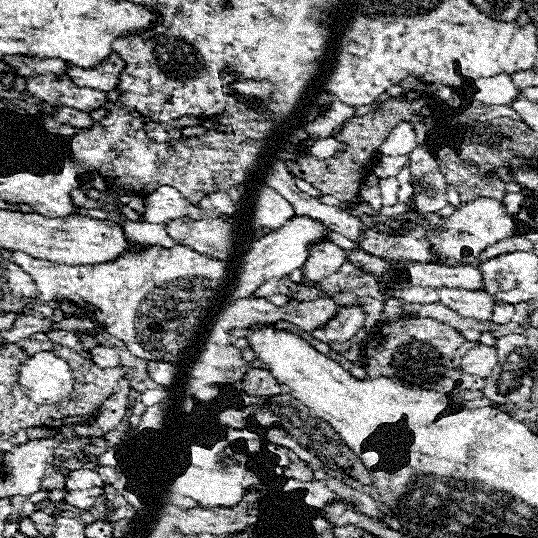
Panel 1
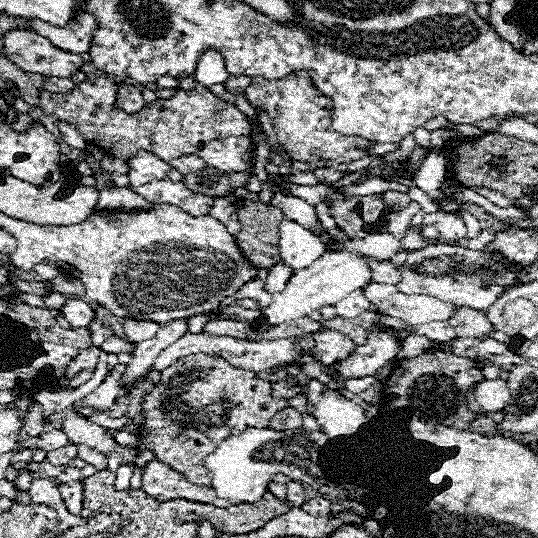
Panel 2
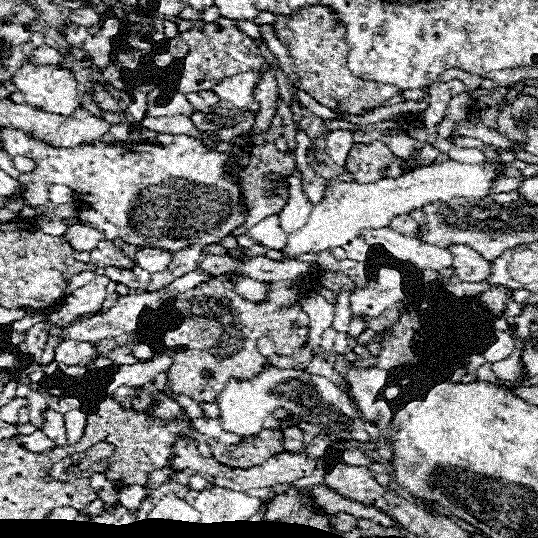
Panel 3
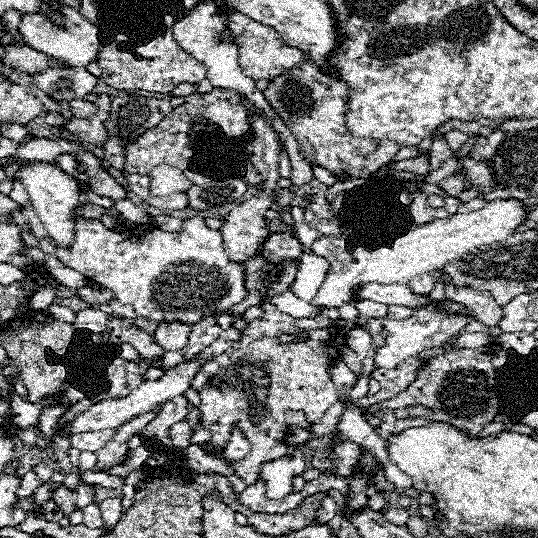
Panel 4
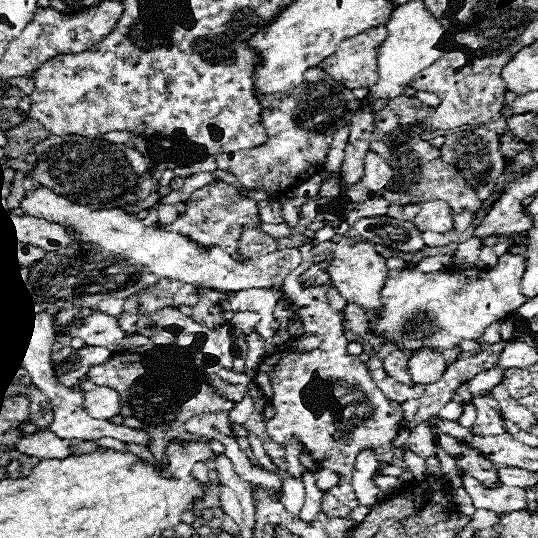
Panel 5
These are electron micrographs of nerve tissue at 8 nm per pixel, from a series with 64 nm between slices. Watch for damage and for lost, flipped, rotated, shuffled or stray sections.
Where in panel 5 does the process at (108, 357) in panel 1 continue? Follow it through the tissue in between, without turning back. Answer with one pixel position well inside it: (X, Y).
(519, 355)

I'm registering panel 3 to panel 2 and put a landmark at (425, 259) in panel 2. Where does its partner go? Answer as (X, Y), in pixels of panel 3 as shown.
(437, 207)

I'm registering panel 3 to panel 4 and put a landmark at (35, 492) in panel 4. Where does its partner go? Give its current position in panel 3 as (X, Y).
(2, 398)

